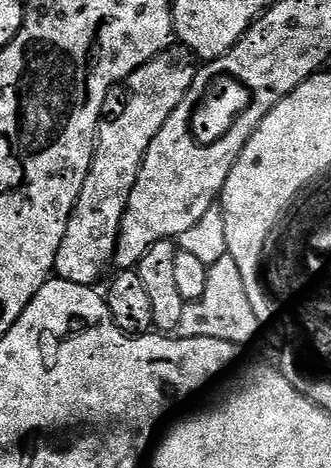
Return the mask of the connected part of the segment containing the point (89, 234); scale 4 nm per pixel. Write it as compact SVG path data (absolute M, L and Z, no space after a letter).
M169 47L142 63L108 94L104 116L96 132L96 150L90 171L66 223L62 247L58 247L55 276L70 283L95 286L104 268L113 264L122 215L126 211L130 191L138 179L142 159L154 135L162 131L162 123L170 119L170 111L174 111L174 107L182 103L186 91L190 91L197 68L197 58L189 49Z

